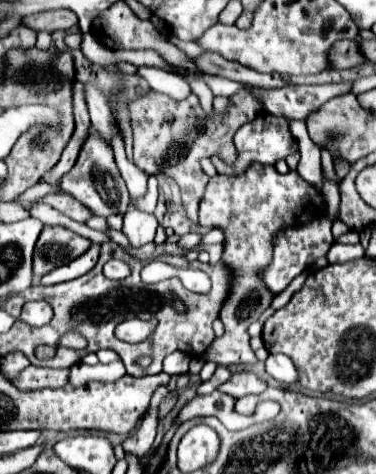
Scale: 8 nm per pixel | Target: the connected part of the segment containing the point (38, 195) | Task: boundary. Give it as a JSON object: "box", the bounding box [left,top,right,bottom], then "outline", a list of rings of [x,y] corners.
{"box":[16,183,60,203],"outline":[[[38,183],[37,185],[27,189],[23,195],[19,196],[16,200],[17,203],[20,201],[36,202],[43,198],[46,194],[57,193],[60,189],[55,188],[47,183]]]}

